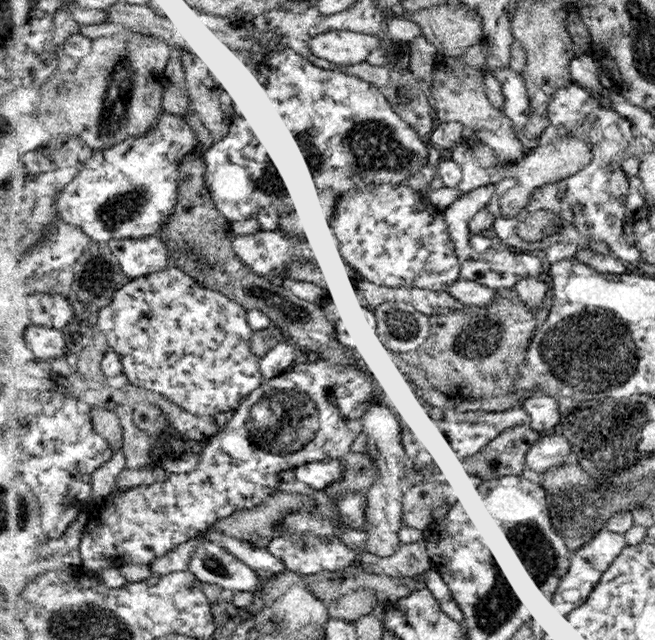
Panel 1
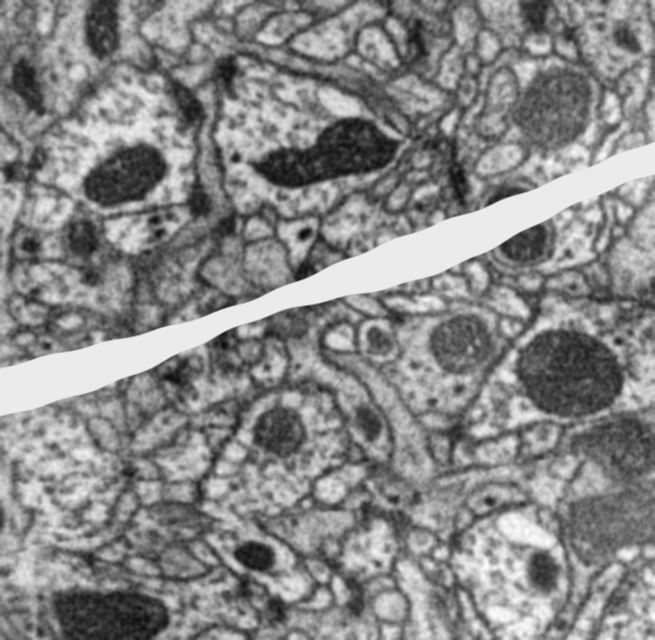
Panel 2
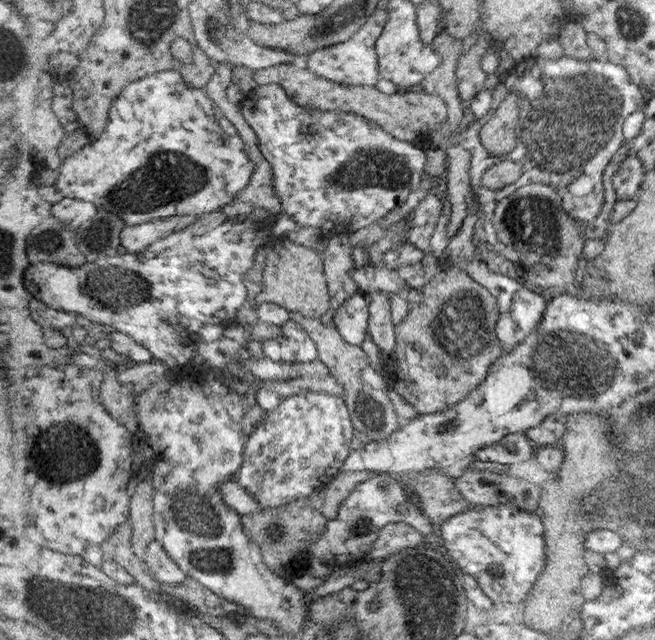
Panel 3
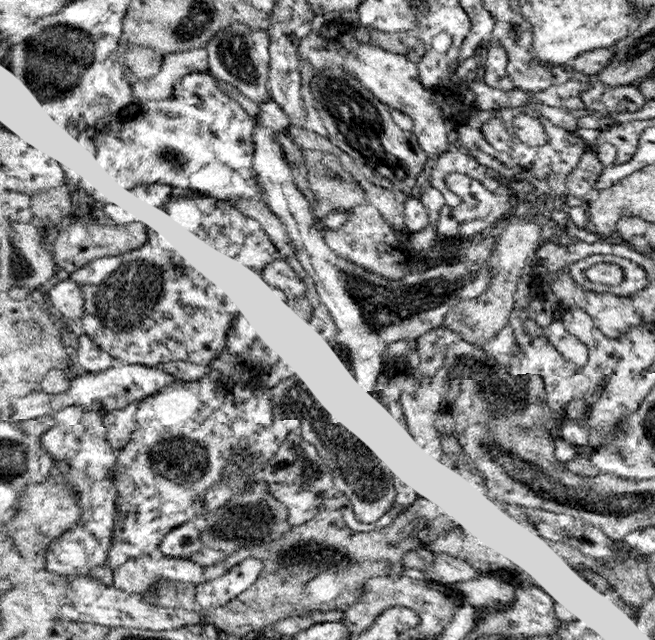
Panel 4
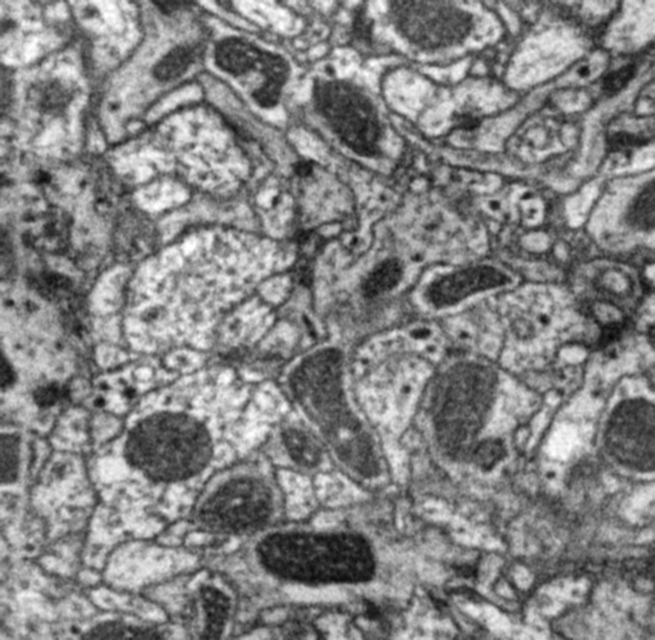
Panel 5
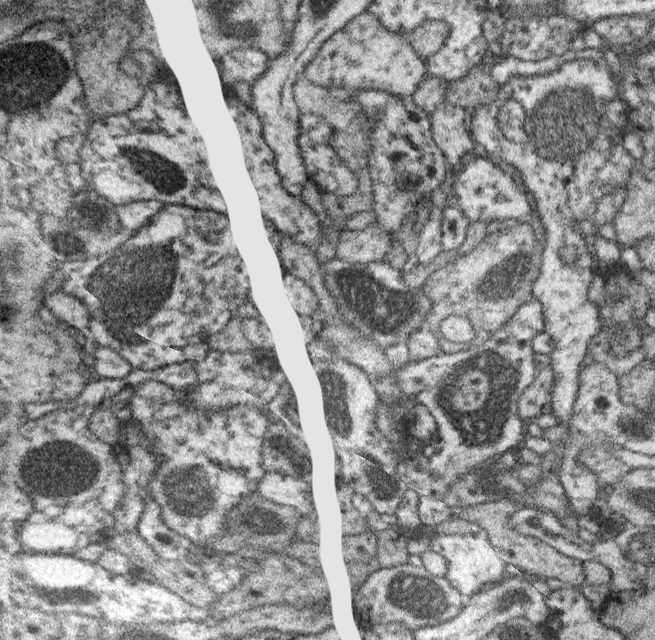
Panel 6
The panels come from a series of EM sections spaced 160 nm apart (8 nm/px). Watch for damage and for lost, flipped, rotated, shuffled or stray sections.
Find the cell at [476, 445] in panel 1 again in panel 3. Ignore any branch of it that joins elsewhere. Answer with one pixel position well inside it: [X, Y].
[517, 448]

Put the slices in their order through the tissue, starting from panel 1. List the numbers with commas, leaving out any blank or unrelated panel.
1, 2, 3, 6, 4, 5

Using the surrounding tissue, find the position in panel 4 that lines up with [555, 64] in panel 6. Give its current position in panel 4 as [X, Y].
[536, 87]

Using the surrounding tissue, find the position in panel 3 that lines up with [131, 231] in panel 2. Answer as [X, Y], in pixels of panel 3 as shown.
[148, 241]

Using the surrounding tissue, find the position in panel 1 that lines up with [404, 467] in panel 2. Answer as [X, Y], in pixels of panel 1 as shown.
[409, 455]

